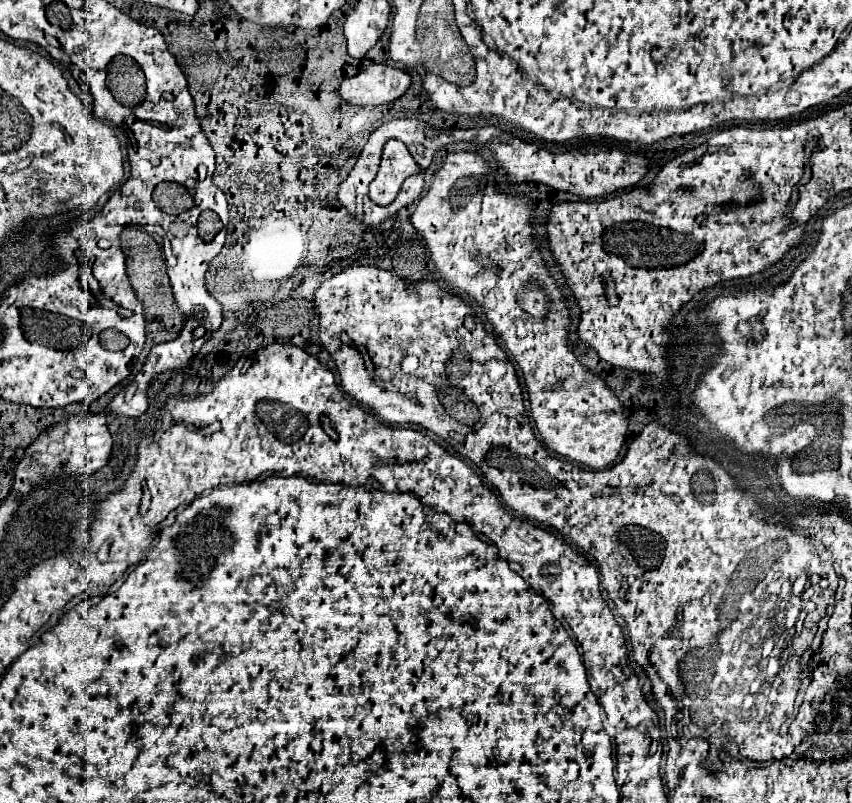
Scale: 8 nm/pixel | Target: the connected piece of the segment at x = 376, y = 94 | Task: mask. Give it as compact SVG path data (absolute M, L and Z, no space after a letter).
M373 64L353 78L345 78L339 92L343 100L355 106L381 106L401 98L411 86L405 70L387 64Z

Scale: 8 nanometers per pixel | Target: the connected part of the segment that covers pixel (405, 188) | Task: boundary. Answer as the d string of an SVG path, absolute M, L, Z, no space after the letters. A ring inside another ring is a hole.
M417 174L417 178L407 178L395 198L395 204L411 204L419 198L423 191L423 176Z

